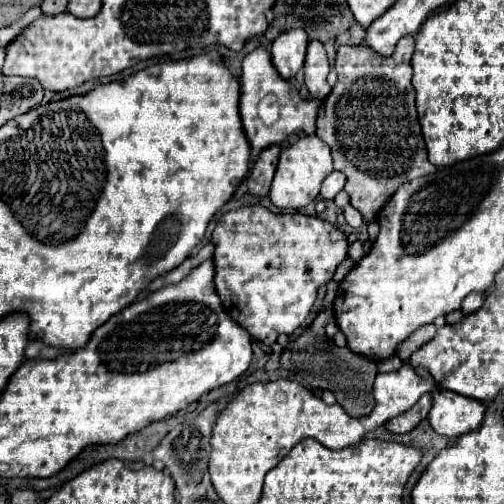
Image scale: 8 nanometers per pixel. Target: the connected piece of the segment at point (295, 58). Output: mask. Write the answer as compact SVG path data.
M289 29L273 41L271 57L273 57L273 65L277 67L281 77L285 77L285 79L295 77L295 73L305 63L307 45L309 45L309 37L303 29Z

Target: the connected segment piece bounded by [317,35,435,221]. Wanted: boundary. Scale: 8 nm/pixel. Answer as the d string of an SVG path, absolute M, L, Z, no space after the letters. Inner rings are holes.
M413 35L403 37L397 43L391 57L381 57L367 45L357 45L357 47L341 45L337 49L337 57L335 57L335 69L339 73L337 85L333 87L329 97L319 107L317 135L321 137L321 141L325 141L331 147L333 167L347 175L345 191L351 199L351 205L363 215L365 221L373 221L377 217L381 207L389 201L389 197L395 193L395 189L401 183L435 173L435 165L429 163L429 159L427 159L427 147L423 141L423 133L421 133L421 125L419 125L419 117L417 117L417 109L415 109L415 89L411 85L413 49L415 49ZM357 77L373 77L371 81L379 81L387 89L369 87L363 91L355 91Z

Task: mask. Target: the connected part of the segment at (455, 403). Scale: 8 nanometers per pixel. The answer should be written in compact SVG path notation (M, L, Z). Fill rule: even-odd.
M435 389L429 423L439 435L455 439L479 429L485 411L487 405L481 401L471 401L459 393L451 393L449 389Z

